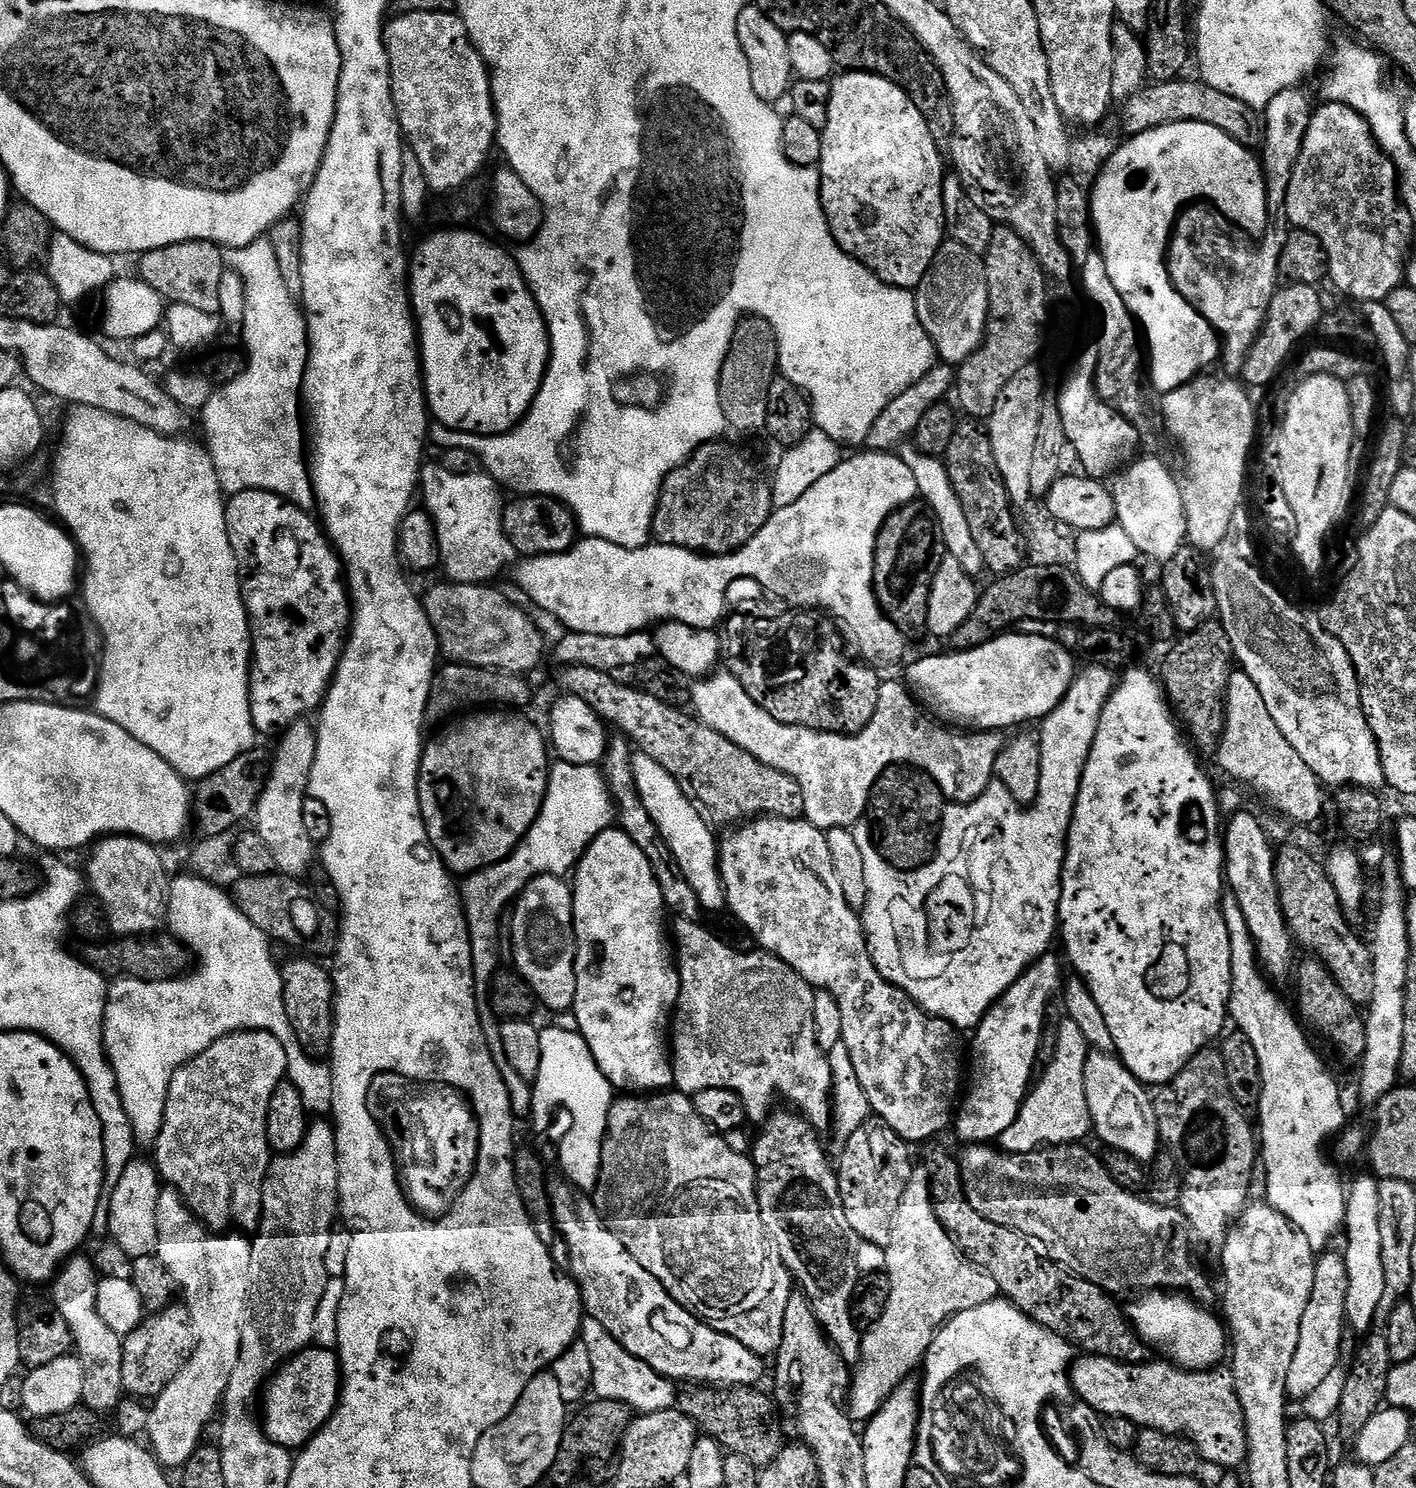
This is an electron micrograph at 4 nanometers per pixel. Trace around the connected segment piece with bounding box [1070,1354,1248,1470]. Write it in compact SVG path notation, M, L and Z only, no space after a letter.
M1084 1354L1071 1365L1070 1388L1101 1417L1130 1418L1140 1428L1182 1436L1197 1448L1205 1465L1228 1468L1224 1470L1236 1470L1232 1468L1239 1464L1241 1467L1248 1458L1248 1435L1231 1367L1193 1370L1178 1368L1171 1362L1152 1363L1123 1364Z

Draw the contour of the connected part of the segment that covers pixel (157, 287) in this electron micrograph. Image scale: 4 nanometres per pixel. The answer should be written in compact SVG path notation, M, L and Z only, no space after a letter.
M187 240L181 244L155 248L139 257L139 279L163 296L165 301L195 305L196 295L215 297L218 282L226 270L220 250L221 245L213 244L211 240Z

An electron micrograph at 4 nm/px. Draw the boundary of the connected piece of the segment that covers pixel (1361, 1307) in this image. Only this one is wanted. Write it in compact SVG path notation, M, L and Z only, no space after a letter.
M1375 1175L1360 1176L1346 1188L1344 1205L1344 1232L1348 1234L1348 1245L1342 1248L1346 1266L1346 1324L1359 1334L1373 1331L1375 1320L1380 1316L1382 1290L1386 1290L1386 1274L1382 1270L1382 1233L1378 1223L1378 1186L1380 1180Z

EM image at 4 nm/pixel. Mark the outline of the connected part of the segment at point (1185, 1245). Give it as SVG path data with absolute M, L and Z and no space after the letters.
M1077 1142L1075 1144L1049 1146L1035 1152L1006 1152L999 1147L993 1146L991 1143L969 1144L963 1149L965 1152L959 1153L958 1156L960 1177L962 1178L962 1186L964 1187L966 1198L970 1202L970 1206L974 1206L974 1210L978 1210L978 1214L982 1214L982 1218L990 1218L990 1222L994 1222L998 1226L1006 1226L1026 1234L1031 1240L1035 1240L1043 1245L1048 1255L1056 1263L1063 1266L1063 1268L1067 1268L1069 1272L1073 1272L1076 1276L1081 1276L1090 1282L1094 1282L1099 1288L1104 1289L1109 1294L1124 1292L1127 1288L1175 1290L1180 1294L1194 1294L1197 1301L1208 1302L1208 1299L1212 1296L1211 1290L1208 1289L1208 1276L1198 1265L1192 1264L1194 1233L1192 1227L1188 1224L1188 1219L1180 1211L1179 1207L1163 1208L1152 1203L1151 1200L1143 1195L1122 1190L1122 1186L1118 1186L1118 1182L1114 1182L1114 1178L1110 1178L1110 1174L1104 1168L1103 1159L1099 1155L1096 1157L1094 1153L1087 1152L1084 1147L1083 1143Z

